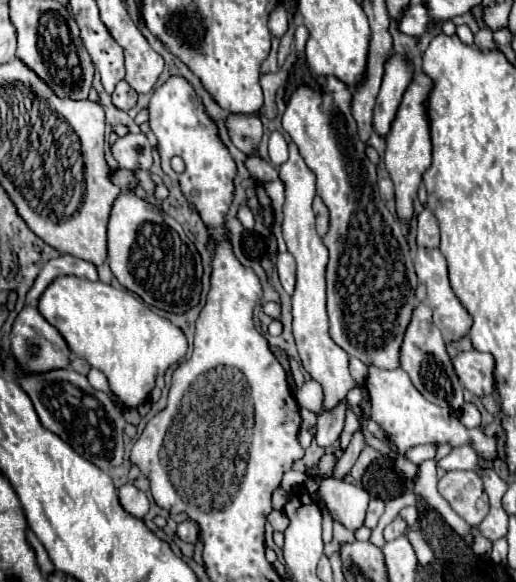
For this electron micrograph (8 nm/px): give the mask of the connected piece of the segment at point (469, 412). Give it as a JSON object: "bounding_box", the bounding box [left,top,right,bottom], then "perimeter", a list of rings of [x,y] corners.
{"bounding_box":[459,403,481,429],"perimeter":[[[465,403],[465,405],[461,407],[459,421],[461,421],[467,429],[473,429],[473,427],[479,427],[481,415],[479,415],[479,411],[477,411],[477,407],[475,407],[473,403]]]}

